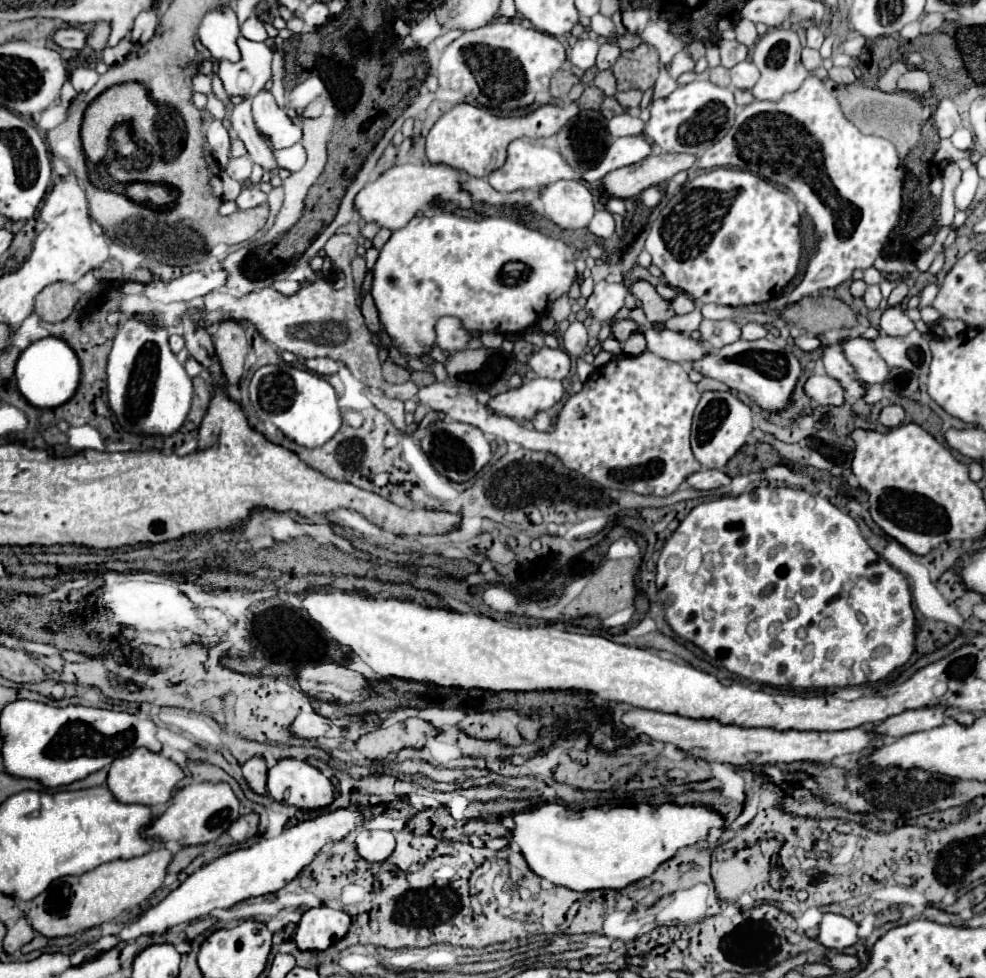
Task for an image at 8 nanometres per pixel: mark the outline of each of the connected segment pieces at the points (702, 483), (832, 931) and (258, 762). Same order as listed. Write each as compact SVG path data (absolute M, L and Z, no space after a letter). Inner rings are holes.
M699 470L687 476L687 484L695 490L715 490L727 486L731 478L723 470Z
M825 914L821 922L819 942L825 948L843 950L847 946L853 946L857 942L857 924L845 916L839 914Z
M259 756L251 758L241 766L241 770L243 770L243 778L247 780L249 788L255 794L267 794L267 766L263 758Z

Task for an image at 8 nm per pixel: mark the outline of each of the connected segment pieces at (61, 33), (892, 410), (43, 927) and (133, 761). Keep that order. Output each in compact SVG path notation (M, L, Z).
M63 28L53 34L53 40L63 46L63 48L73 48L73 50L85 50L87 42L87 32L77 30L77 28Z
M887 406L887 408L883 408L883 412L879 416L879 422L887 428L901 426L903 420L905 420L905 410L901 406Z
M165 848L151 850L143 856L129 858L129 860L113 860L107 864L97 866L91 872L85 872L81 876L65 876L31 900L27 920L33 926L35 932L47 936L47 938L59 938L59 936L71 936L75 932L83 932L95 926L101 926L103 922L113 920L125 910L131 910L133 906L147 900L157 888L161 888L167 864L171 862L171 852Z
M137 748L129 756L121 756L113 760L107 772L107 788L111 790L117 802L155 806L155 804L165 804L171 800L173 788L183 776L185 776L183 770L169 758L149 752L147 748Z

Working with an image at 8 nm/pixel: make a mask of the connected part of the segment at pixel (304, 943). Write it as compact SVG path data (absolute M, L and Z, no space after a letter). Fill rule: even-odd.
M329 906L311 908L303 914L297 926L295 942L299 950L321 952L327 950L331 944L339 942L347 934L349 924L351 918L341 910L333 910Z

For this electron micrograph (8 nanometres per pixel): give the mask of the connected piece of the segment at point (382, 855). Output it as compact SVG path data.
M365 830L357 836L357 852L367 862L383 862L395 850L395 838L391 832Z

